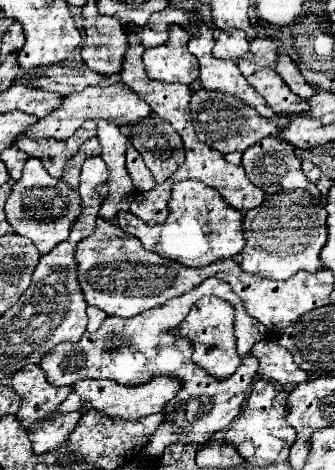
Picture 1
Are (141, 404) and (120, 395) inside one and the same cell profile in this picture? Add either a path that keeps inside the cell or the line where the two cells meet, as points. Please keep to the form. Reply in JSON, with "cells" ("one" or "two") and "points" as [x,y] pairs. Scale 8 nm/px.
{"cells":"one","points":[[131,399]]}

